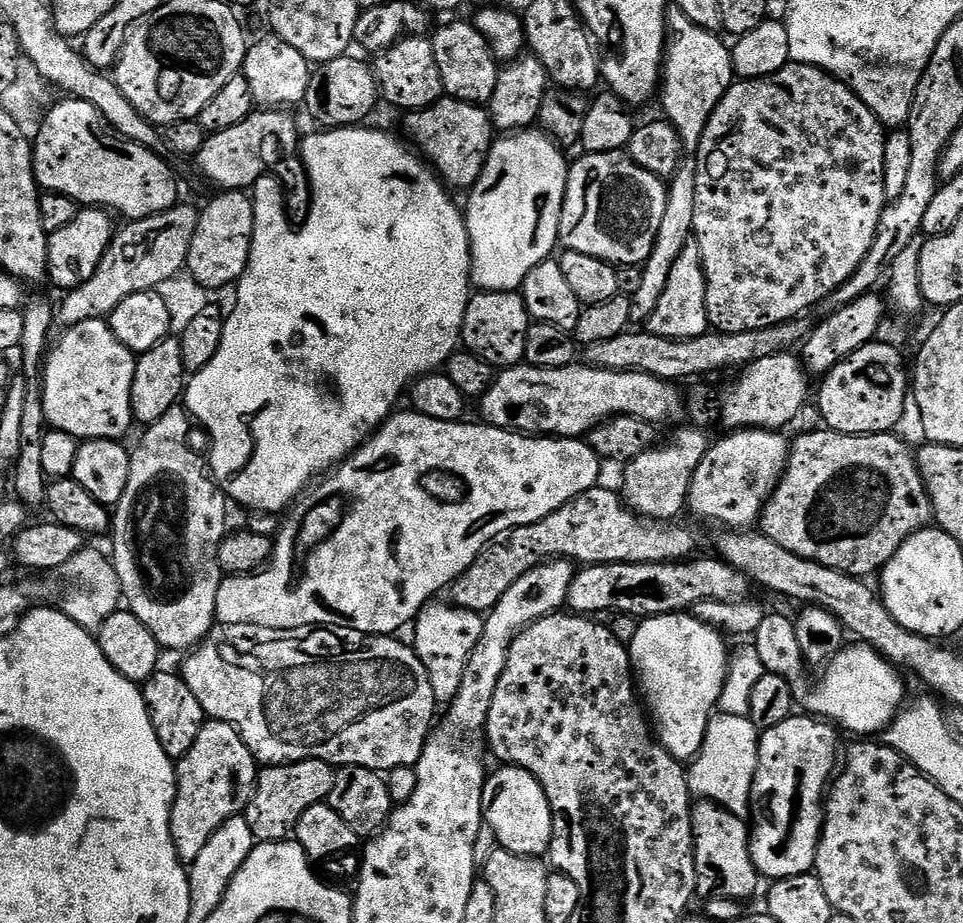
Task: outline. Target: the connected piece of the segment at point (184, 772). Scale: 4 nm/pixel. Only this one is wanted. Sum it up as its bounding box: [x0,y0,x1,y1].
[170,719,257,864]

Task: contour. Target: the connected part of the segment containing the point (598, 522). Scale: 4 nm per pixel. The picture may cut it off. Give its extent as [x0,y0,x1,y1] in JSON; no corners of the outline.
[450,486,696,614]

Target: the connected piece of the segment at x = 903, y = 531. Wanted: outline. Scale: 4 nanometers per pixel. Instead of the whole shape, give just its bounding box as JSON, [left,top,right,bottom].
[758,430,933,578]

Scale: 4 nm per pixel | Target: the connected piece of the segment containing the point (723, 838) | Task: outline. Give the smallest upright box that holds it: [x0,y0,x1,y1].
[692,800,762,902]

